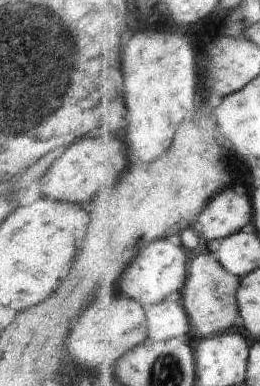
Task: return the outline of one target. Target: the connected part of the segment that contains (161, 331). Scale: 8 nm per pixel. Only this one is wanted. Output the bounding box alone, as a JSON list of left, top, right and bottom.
[147,303,191,341]

